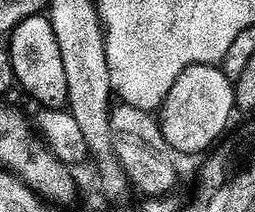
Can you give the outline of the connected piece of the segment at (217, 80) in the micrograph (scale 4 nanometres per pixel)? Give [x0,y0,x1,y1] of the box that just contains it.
[160,64,235,154]

